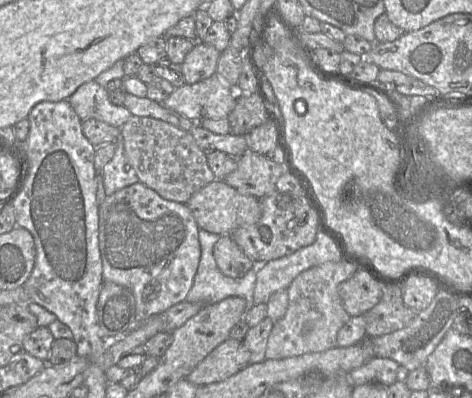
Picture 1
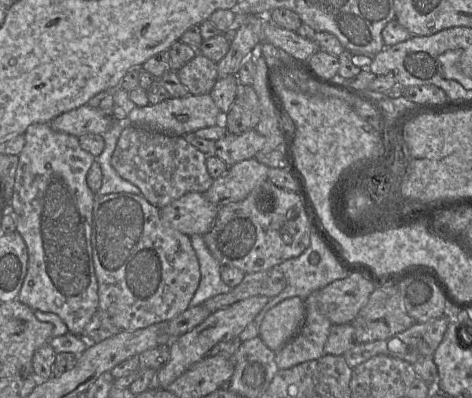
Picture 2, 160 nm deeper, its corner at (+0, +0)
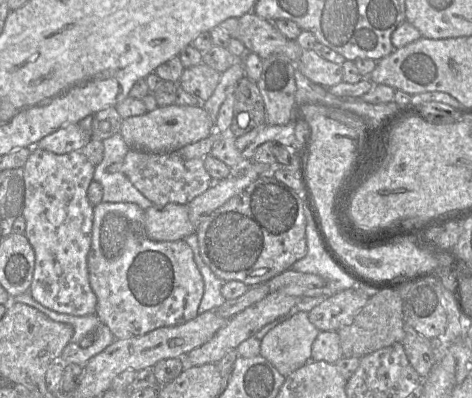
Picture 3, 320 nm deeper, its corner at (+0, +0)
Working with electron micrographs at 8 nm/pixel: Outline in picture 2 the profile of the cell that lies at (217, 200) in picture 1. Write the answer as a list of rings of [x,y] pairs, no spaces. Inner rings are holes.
[[[189,192],[160,208],[161,219],[173,229],[187,235],[204,235],[211,228],[219,207],[209,202],[204,193]]]

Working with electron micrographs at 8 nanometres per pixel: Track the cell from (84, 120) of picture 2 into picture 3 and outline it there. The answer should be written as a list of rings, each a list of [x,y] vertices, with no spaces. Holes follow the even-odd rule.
[[[70,124],[43,137],[32,147],[38,147],[55,154],[66,154],[71,151],[80,151],[89,142],[91,134],[78,124]]]

